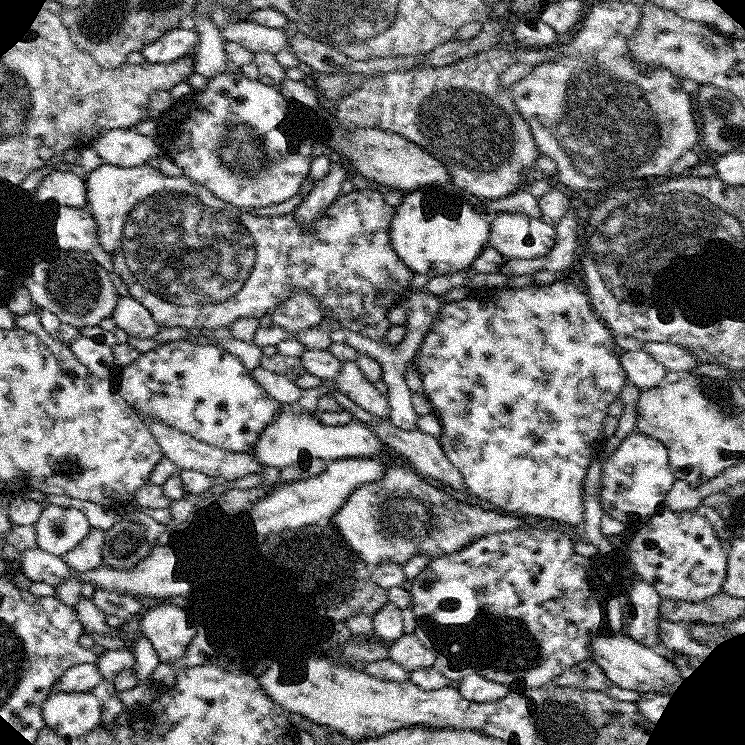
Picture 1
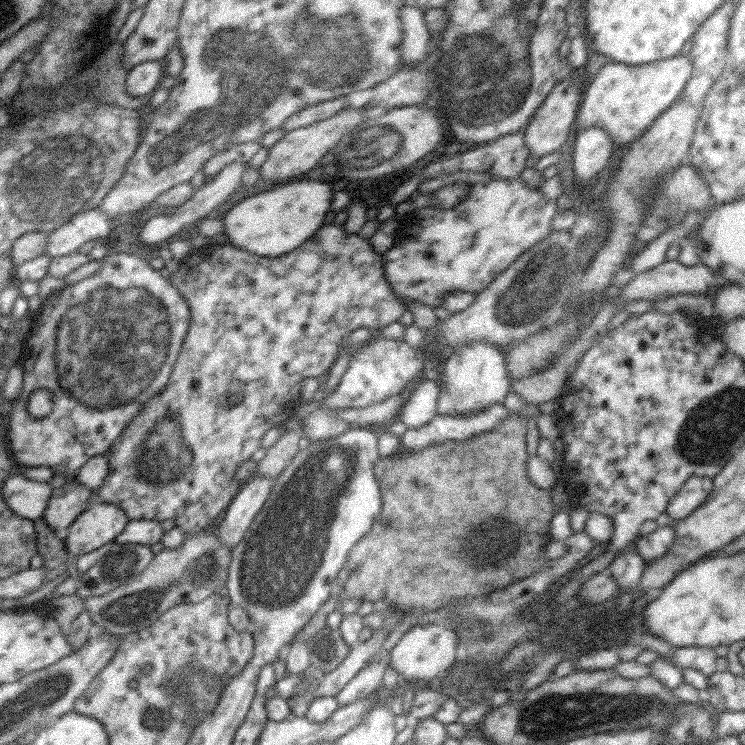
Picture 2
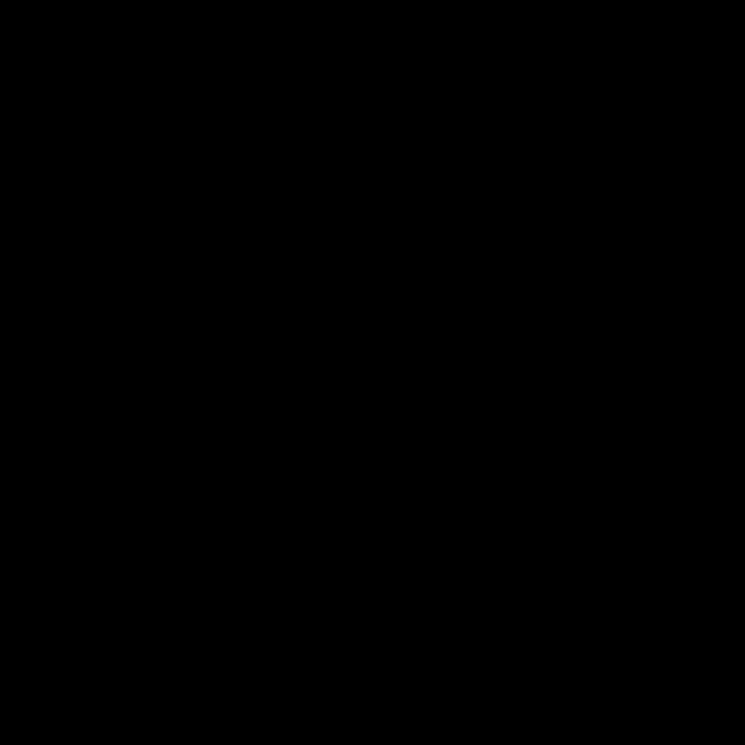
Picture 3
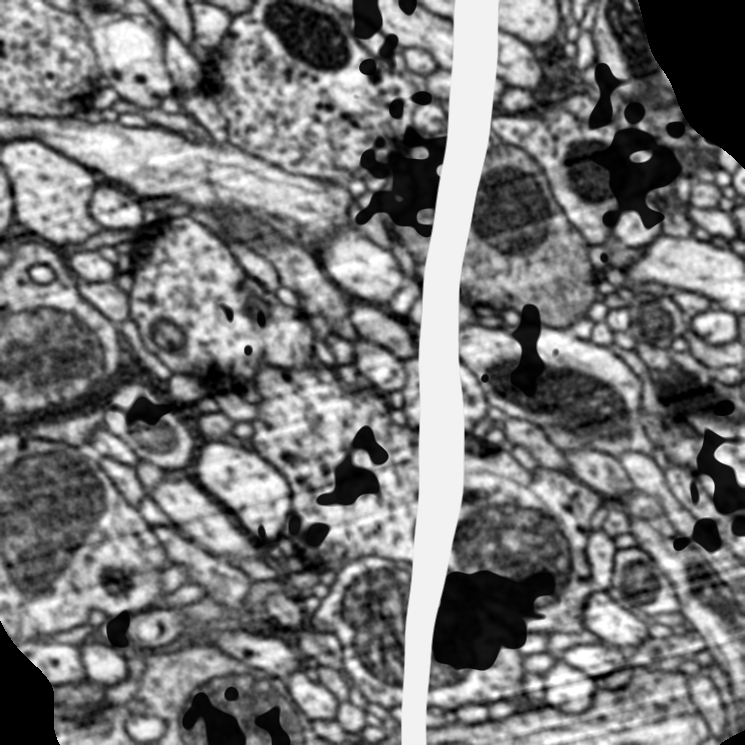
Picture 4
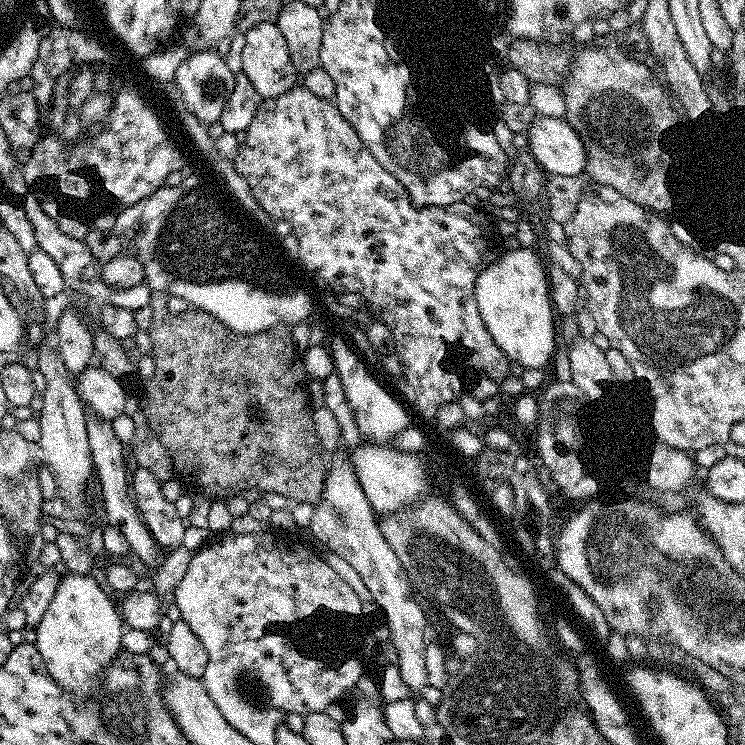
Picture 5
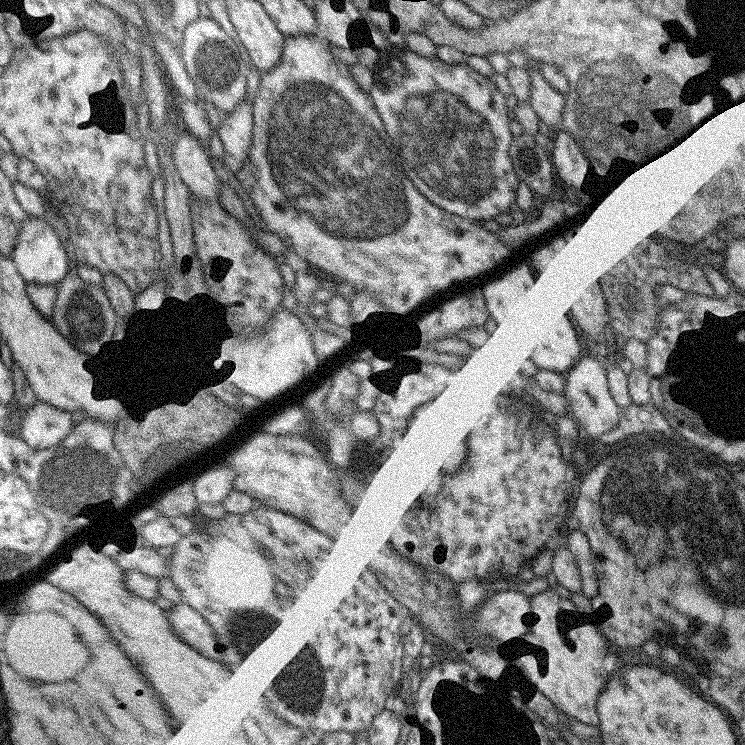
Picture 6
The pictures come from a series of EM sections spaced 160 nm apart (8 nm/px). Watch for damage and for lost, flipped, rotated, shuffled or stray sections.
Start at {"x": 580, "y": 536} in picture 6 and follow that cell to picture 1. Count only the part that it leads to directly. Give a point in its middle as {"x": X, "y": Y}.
{"x": 675, "y": 357}

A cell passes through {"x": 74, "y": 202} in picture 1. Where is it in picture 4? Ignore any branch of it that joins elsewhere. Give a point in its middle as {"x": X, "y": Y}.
{"x": 594, "y": 660}

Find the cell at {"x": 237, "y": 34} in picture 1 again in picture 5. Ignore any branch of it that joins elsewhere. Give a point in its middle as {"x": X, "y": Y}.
{"x": 557, "y": 150}

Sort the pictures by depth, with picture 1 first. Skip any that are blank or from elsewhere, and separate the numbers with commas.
1, 6, 4, 2, 5

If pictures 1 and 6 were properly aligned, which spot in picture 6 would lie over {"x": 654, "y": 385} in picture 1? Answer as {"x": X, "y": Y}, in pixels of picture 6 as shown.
{"x": 559, "y": 583}

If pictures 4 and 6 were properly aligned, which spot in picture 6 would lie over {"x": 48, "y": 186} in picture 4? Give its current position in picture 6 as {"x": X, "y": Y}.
{"x": 570, "y": 671}

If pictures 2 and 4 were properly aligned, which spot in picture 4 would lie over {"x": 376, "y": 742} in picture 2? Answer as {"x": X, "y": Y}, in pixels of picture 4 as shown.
{"x": 718, "y": 254}

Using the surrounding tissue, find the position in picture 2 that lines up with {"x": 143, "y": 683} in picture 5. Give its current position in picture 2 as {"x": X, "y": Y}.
{"x": 733, "y": 537}

